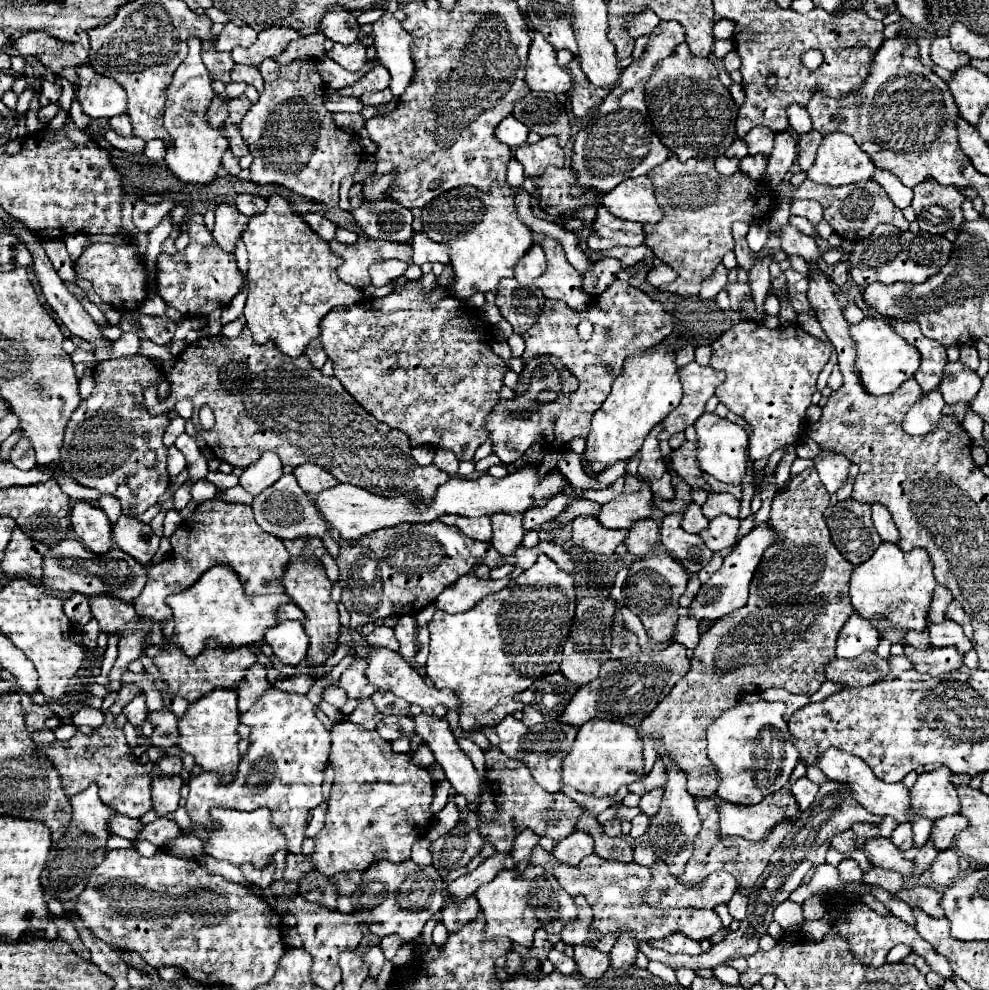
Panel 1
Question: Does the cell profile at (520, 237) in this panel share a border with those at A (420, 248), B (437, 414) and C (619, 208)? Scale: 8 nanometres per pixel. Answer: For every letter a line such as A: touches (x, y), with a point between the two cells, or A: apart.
A: touches (439, 242)
B: touches (456, 296)
C: apart

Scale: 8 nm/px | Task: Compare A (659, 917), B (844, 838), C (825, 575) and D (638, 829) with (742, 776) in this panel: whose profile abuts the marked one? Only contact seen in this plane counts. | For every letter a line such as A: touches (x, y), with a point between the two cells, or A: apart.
A: apart
B: apart
C: touches (707, 751)
D: apart

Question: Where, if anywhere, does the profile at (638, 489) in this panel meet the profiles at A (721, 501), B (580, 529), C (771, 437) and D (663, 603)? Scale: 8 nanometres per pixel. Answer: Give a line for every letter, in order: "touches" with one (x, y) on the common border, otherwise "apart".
A: apart
B: touches (609, 528)
C: apart
D: apart

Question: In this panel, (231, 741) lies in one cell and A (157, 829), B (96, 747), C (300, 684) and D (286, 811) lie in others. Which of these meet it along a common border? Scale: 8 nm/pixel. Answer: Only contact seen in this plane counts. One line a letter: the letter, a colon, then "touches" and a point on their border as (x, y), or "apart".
A: apart
B: apart
C: apart
D: touches (238, 764)

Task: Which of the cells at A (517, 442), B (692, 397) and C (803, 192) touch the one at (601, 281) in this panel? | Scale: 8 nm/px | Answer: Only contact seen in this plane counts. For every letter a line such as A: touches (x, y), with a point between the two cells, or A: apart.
A: touches (605, 289)
B: apart
C: apart

